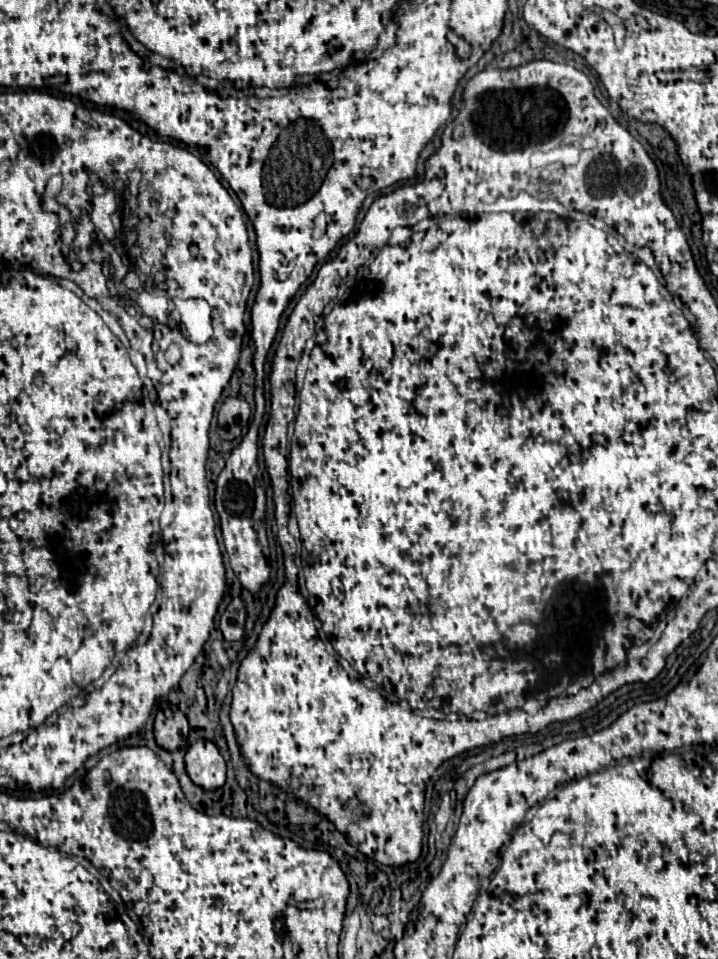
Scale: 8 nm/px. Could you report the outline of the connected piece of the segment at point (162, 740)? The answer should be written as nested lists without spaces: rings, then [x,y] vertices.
[[[164,703],[164,711],[156,713],[154,719],[154,739],[166,751],[178,751],[188,741],[188,719],[186,715],[170,703]]]

